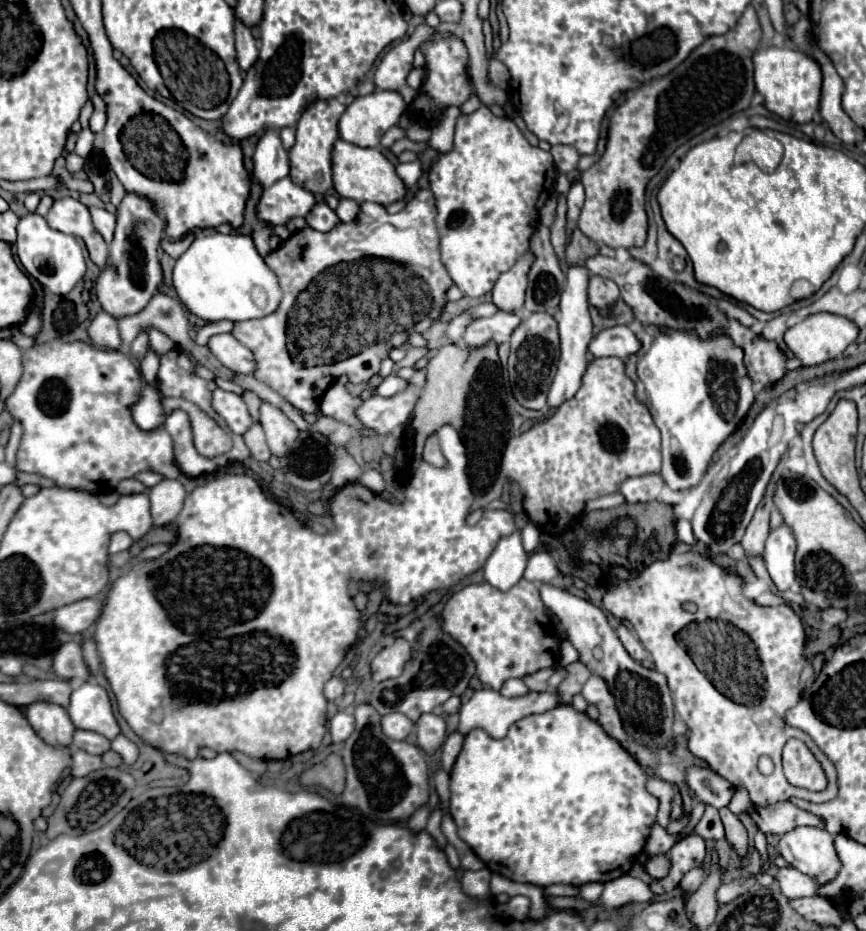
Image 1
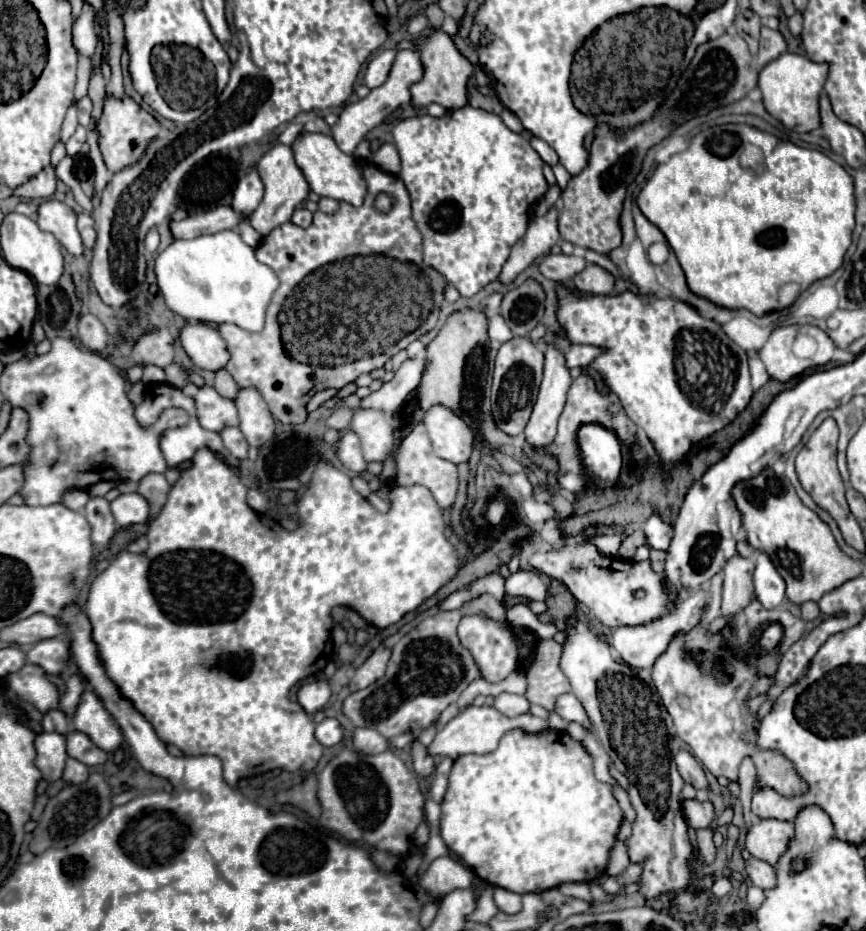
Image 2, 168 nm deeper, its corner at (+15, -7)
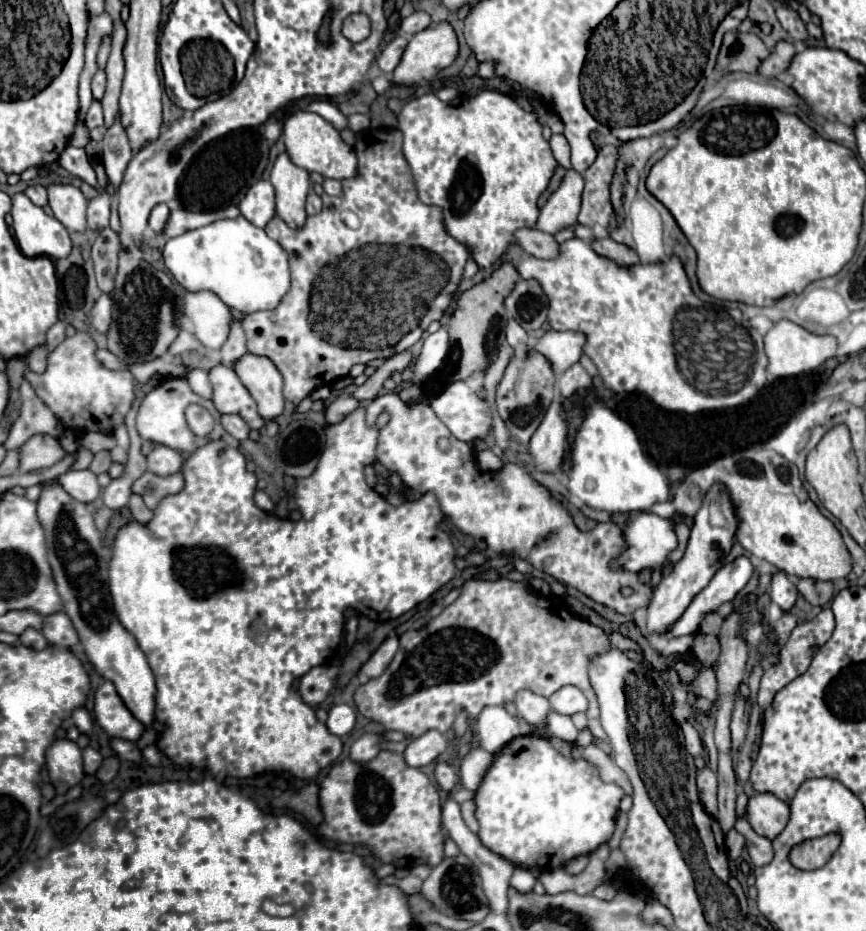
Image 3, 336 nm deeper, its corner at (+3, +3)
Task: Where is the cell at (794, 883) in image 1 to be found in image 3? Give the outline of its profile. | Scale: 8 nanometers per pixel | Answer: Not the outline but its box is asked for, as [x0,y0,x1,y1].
[735,818,773,866]

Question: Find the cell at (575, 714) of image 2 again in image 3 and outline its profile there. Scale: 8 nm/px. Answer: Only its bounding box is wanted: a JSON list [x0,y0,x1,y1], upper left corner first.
[549,686,587,716]

